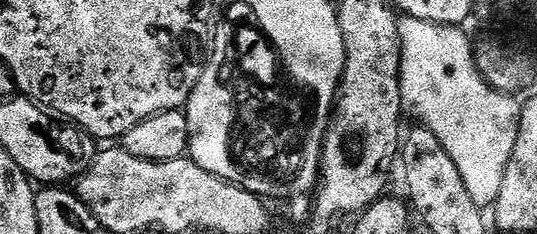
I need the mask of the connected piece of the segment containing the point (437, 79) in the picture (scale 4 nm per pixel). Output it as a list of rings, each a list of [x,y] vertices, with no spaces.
[[[408,17],[401,19],[401,105],[408,114],[410,111],[417,118],[414,120],[420,126],[431,129],[431,133],[439,137],[439,145],[443,145],[451,161],[455,161],[459,177],[463,177],[463,185],[467,185],[467,193],[471,193],[471,201],[478,203],[482,209],[489,209],[499,197],[505,166],[507,161],[511,161],[511,153],[519,137],[521,103],[512,94],[497,91],[484,79],[476,65],[474,44],[469,44],[463,32],[461,27]]]

